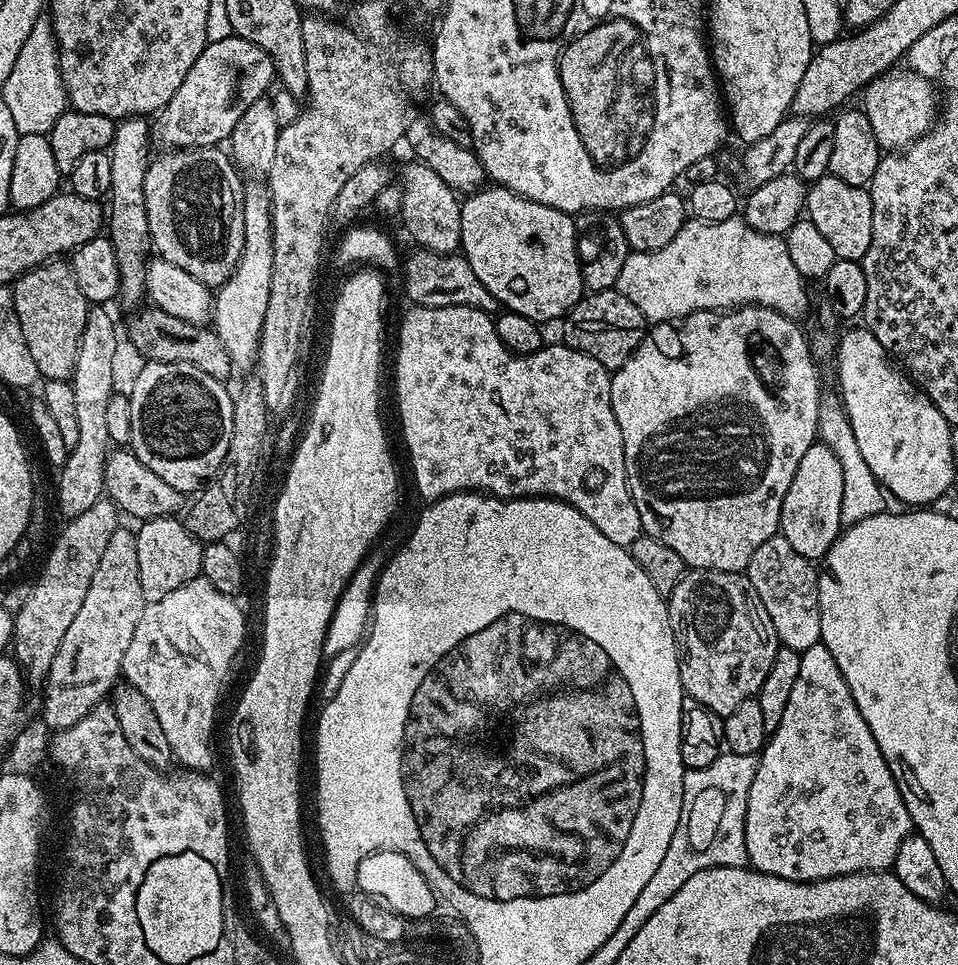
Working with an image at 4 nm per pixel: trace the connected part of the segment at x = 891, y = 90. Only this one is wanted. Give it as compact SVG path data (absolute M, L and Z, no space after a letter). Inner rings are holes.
M907 66L893 67L870 81L868 87L862 92L862 97L864 96L862 110L866 114L866 118L870 118L870 130L874 130L874 138L878 142L878 146L882 150L903 150L918 138L925 136L935 124L938 115L936 92L938 92L937 85L924 76L919 76Z

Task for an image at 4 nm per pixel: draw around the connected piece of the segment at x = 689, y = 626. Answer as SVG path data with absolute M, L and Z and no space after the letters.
M688 570L667 597L668 617L676 648L680 651L680 677L685 697L701 708L709 708L723 718L741 702L753 699L759 693L770 666L774 666L774 654L778 647L774 622L762 606L762 598L754 590L744 572L710 572Z

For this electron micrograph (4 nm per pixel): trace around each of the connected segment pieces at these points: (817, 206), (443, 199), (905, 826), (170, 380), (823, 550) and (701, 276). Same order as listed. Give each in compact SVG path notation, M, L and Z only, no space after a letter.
M831 174L822 176L808 188L806 216L818 226L826 242L830 242L837 260L863 261L866 250L870 250L874 226L874 210L867 187L850 186L850 182L842 182L842 178Z
M411 162L404 168L404 173L399 173L398 183L402 190L402 210L399 219L404 220L404 224L408 227L408 232L412 235L413 245L425 248L437 254L452 254L459 249L460 235L462 234L462 214L460 213L461 197L450 186L446 186L446 182L442 182L442 178L438 178L438 174L434 174L434 170L430 170L430 166L419 162Z
M824 644L810 646L800 653L798 678L786 701L782 722L770 733L759 753L758 770L746 798L746 854L755 871L778 878L806 882L845 876L855 872L883 872L891 869L898 846L913 831L906 802L886 766L866 718L858 714L858 706L834 662L834 654Z
M147 361L145 368L136 376L132 392L127 393L130 402L131 452L142 466L150 466L158 478L170 482L174 490L182 494L196 494L219 473L230 450L230 438L234 434L233 393L228 393L223 379L206 374L204 368L190 366L190 362Z
M814 443L810 446L810 450L806 450L806 454L802 454L802 462L798 462L798 470L794 474L794 482L790 482L790 490L786 490L786 498L782 502L782 514L780 515L780 531L779 535L786 538L786 542L790 542L790 546L794 546L794 550L798 550L798 554L802 554L802 558L813 562L823 561L824 555L830 550L830 546L836 540L842 531L840 515L842 514L842 466L838 462L838 458L834 458L834 450L830 450L830 446L822 443Z
M692 218L657 252L629 251L616 288L649 322L676 322L691 312L714 312L761 304L784 316L800 318L808 308L804 277L794 270L790 250L779 236L762 234L742 218L703 224Z

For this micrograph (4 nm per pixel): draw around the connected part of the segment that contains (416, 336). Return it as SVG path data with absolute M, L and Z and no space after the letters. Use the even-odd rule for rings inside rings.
M412 306L409 309L409 312L400 320L400 345L396 348L396 408L400 411L400 432L404 435L404 444L408 447L408 460L412 463L412 480L416 483L417 494L424 499L424 502L440 500L443 496L449 496L455 492L483 492L489 496L499 496L501 500L515 500L521 496L539 496L541 498L561 500L562 503L569 504L571 508L581 512L586 518L590 518L590 522L594 522L594 526L598 526L598 530L602 530L602 534L606 534L606 538L610 538L610 542L614 542L623 548L631 549L632 544L642 534L642 529L640 519L638 518L638 506L634 506L634 498L628 489L626 454L622 446L622 430L618 430L618 418L614 418L614 410L610 402L612 378L609 369L604 368L602 362L590 358L590 354L582 354L578 350L569 348L563 342L557 342L557 344L549 343L547 346L539 348L534 354L514 356L512 355L512 351L504 345L502 338L498 338L495 319L489 313L478 310L474 306L438 306L437 308Z

